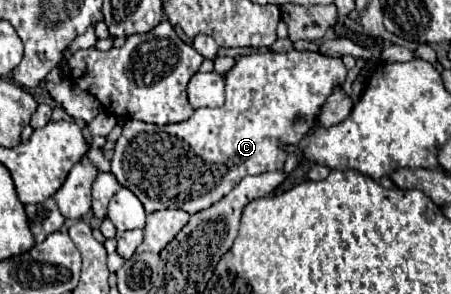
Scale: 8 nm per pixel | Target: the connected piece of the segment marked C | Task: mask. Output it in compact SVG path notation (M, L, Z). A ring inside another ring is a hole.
M265 52L265 54L249 54L249 56L241 56L235 66L225 74L225 104L221 108L207 108L207 110L195 110L195 114L179 124L165 124L165 126L157 126L157 124L147 124L141 120L127 120L127 124L123 126L123 134L119 136L117 144L115 144L115 154L111 160L111 172L117 176L119 184L129 188L145 206L145 212L155 212L155 210L163 210L163 208L171 208L171 204L179 210L185 210L189 214L195 214L199 210L205 210L209 206L213 206L215 202L219 202L223 196L227 196L235 184L239 184L245 176L253 176L253 174L263 174L263 172L273 172L273 170L281 170L283 162L287 158L287 152L281 148L283 144L297 144L301 138L307 136L307 132L313 122L315 116L319 114L319 108L323 106L325 98L331 94L335 84L343 84L347 76L347 68L343 64L341 58L331 58L319 52L287 52L287 54L273 54L273 52ZM295 116L301 116L303 122L295 124Z

